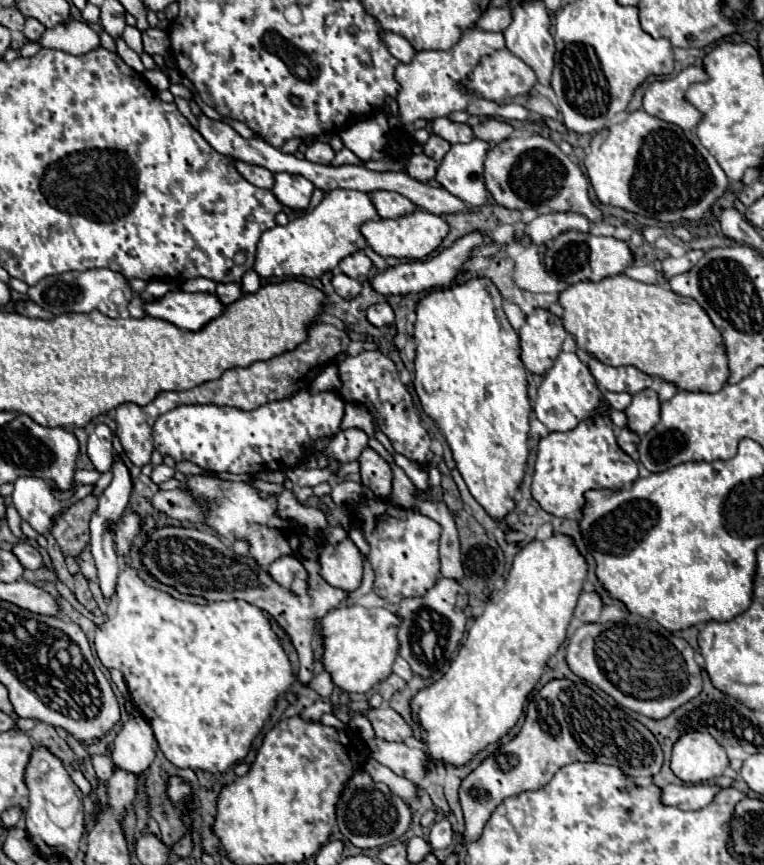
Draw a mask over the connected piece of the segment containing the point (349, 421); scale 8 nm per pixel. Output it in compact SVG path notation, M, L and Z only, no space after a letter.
M347 402L347 404L345 404L345 416L343 416L341 428L343 428L343 430L347 430L347 428L359 428L359 430L363 430L369 438L373 438L375 432L377 432L377 422L375 422L375 418L371 416L371 412L369 412L365 406Z

